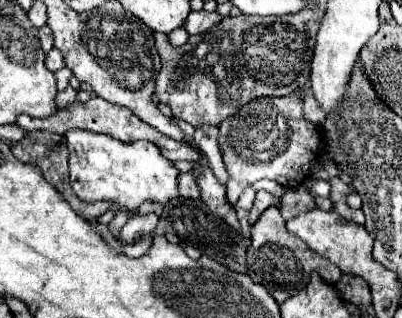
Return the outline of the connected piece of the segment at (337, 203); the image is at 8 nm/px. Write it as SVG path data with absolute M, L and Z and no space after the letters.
M338 177L328 179L330 183L330 201L332 201L332 211L340 213L344 219L352 219L356 223L364 223L364 213L362 211L354 211L346 205L346 197L348 197L348 185L342 183Z

